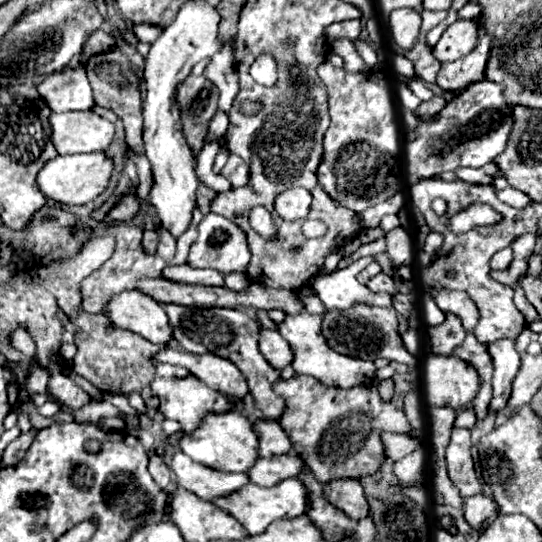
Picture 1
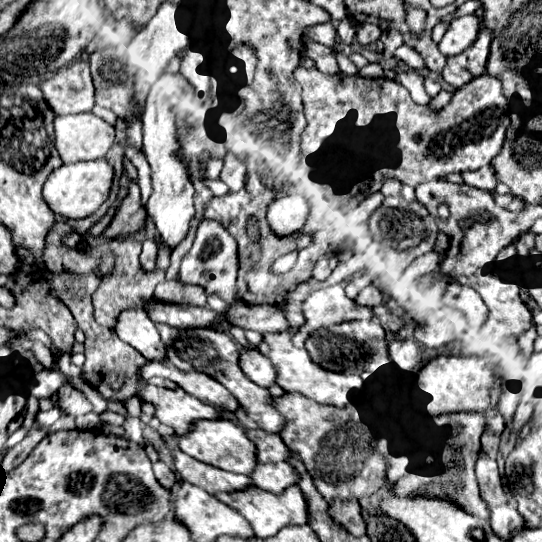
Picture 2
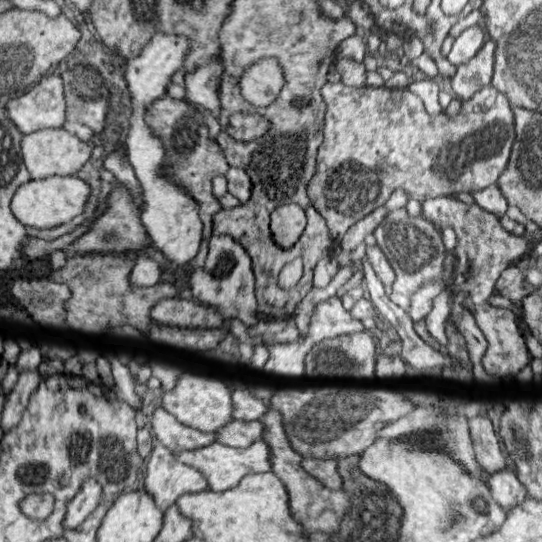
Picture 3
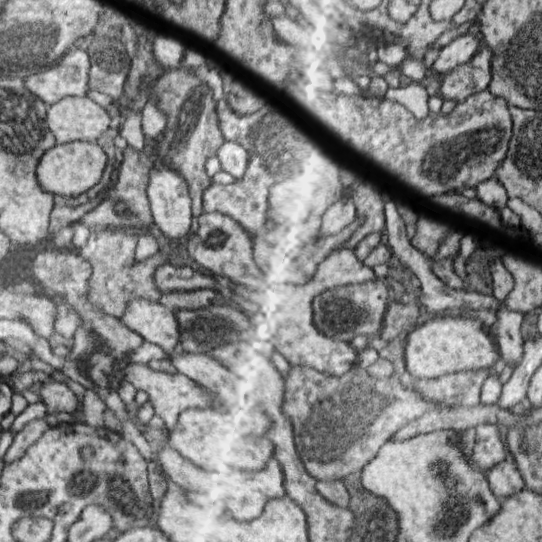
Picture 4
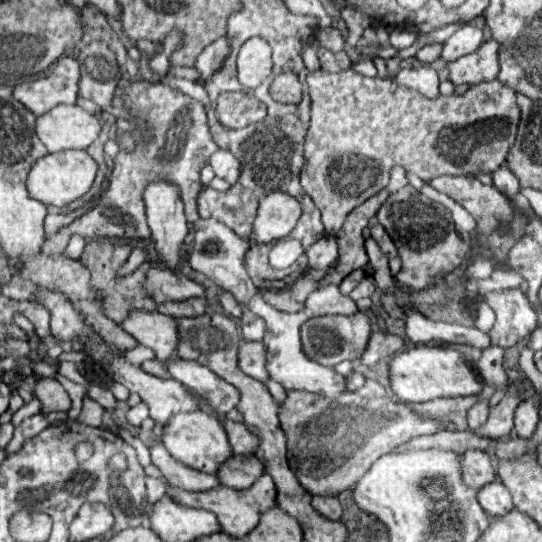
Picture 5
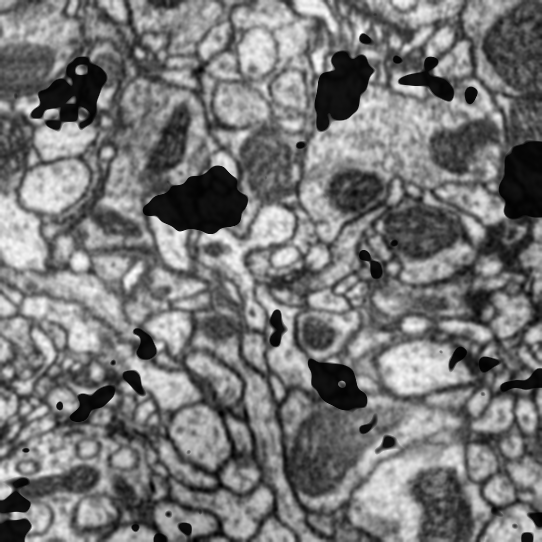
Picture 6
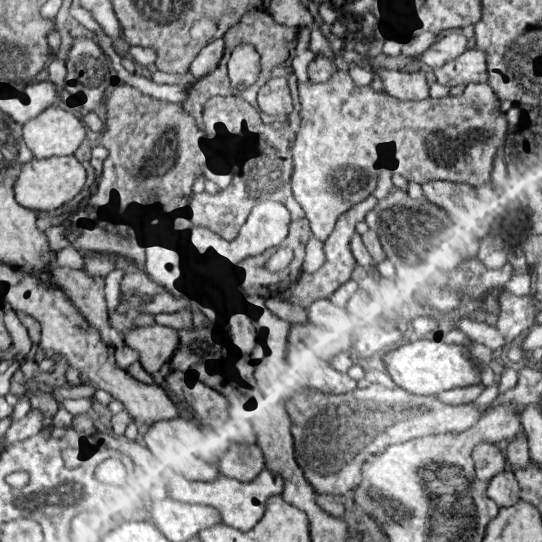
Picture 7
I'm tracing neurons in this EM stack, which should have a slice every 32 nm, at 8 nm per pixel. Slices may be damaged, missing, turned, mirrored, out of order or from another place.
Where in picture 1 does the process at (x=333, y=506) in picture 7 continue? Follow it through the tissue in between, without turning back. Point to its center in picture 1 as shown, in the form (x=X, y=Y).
(x=345, y=495)

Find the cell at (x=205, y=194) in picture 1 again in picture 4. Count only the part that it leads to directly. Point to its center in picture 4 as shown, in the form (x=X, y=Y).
(x=192, y=137)

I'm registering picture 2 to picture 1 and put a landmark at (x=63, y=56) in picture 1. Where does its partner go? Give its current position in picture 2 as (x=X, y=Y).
(x=70, y=54)

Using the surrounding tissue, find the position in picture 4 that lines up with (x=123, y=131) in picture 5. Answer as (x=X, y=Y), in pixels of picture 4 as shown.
(x=131, y=122)

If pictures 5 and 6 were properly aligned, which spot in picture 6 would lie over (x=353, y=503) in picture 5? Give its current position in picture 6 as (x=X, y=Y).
(x=349, y=518)

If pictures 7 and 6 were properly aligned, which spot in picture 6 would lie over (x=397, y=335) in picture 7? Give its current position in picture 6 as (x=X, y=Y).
(x=381, y=336)

